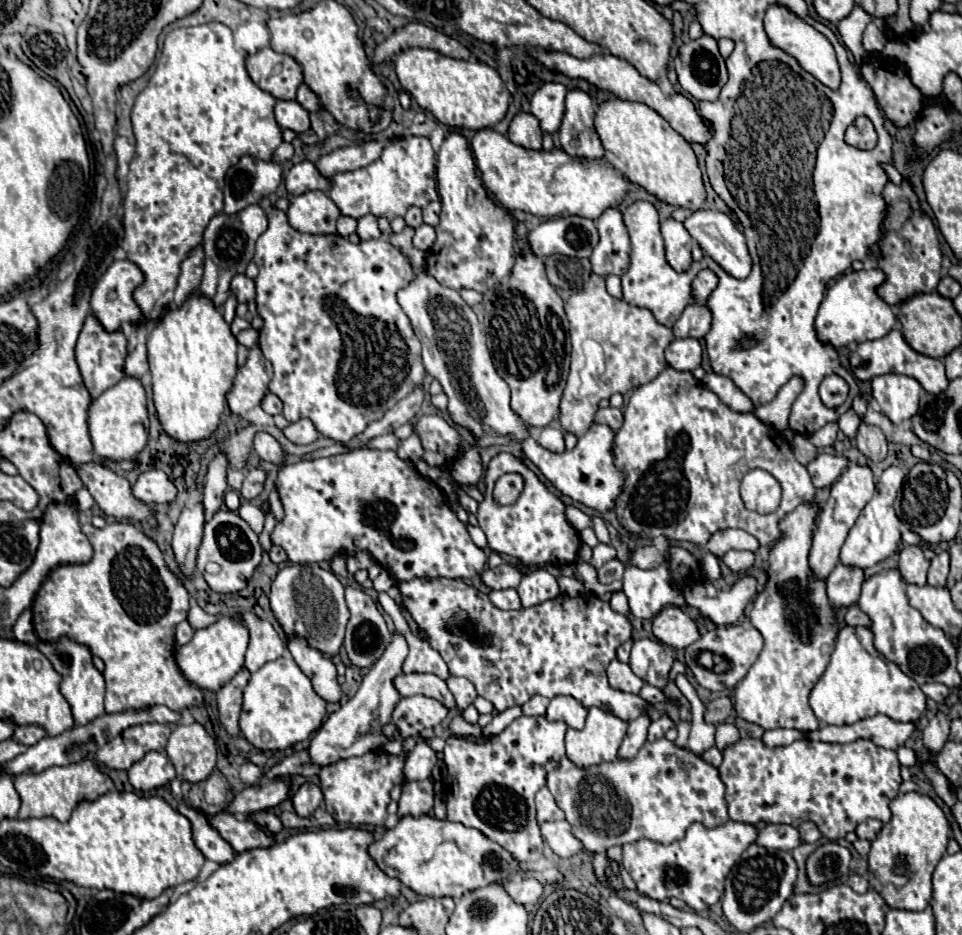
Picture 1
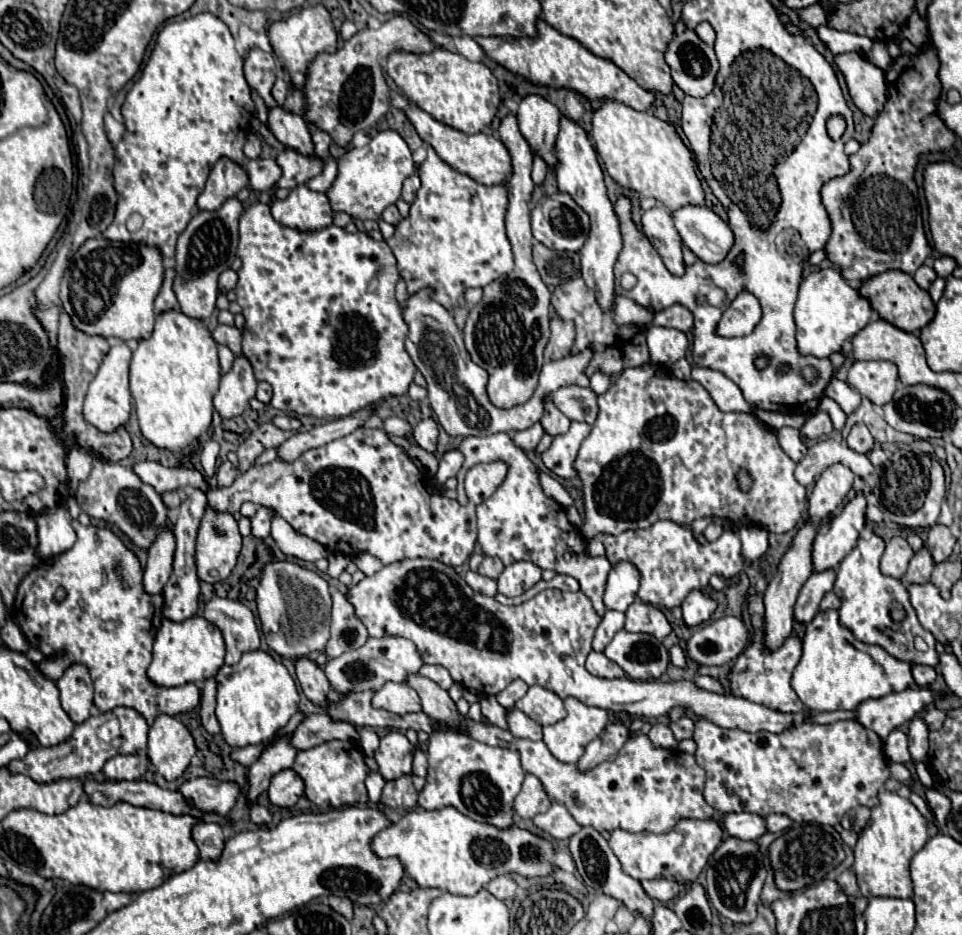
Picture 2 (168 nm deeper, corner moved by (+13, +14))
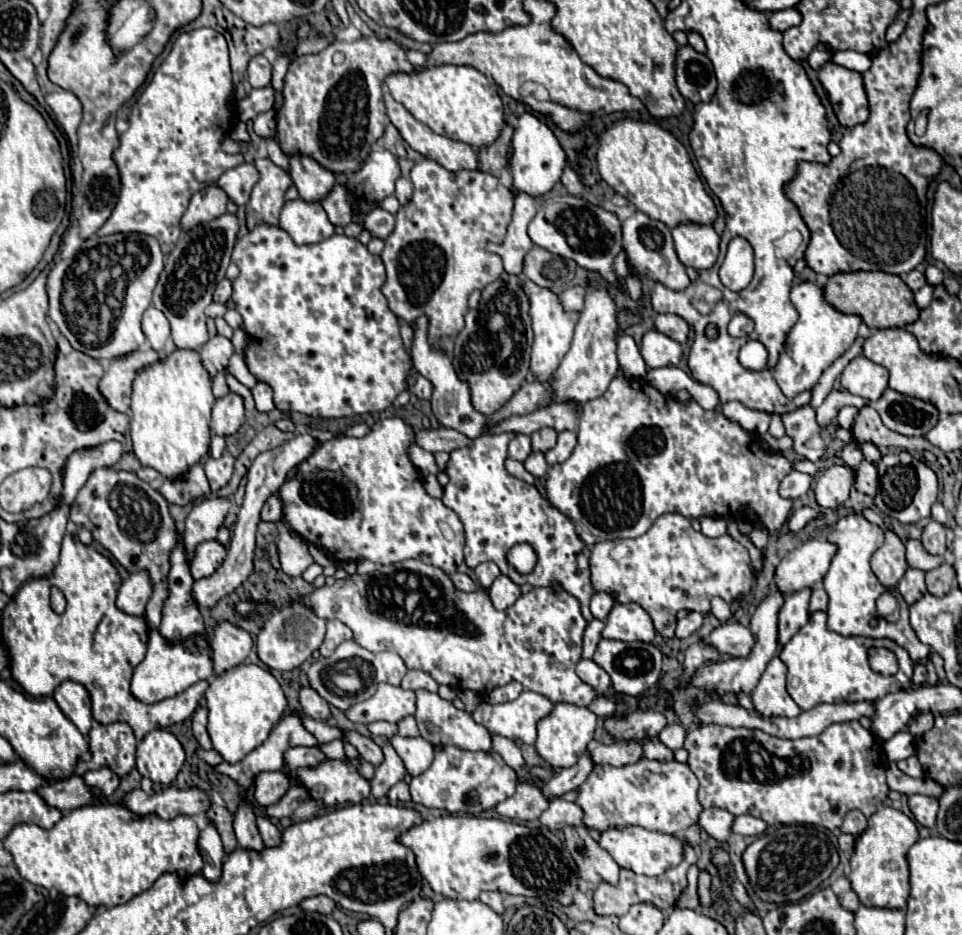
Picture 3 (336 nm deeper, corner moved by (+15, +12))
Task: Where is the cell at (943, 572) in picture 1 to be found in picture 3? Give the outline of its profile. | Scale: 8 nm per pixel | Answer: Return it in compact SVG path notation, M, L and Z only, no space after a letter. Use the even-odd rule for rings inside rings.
M909 568L905 572L905 576L901 578L897 590L901 592L901 596L905 598L905 602L909 606L915 604L927 592L927 588L925 588L925 572L917 570L917 568Z

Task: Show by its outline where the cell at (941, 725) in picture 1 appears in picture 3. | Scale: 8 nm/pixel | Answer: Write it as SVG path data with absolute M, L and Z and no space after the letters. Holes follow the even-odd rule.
M915 756L897 762L897 766L899 766L899 770L901 770L903 774L907 774L907 776L911 776L911 778L921 778L921 776L923 776L923 768L921 768L921 764L919 764L919 760L917 760Z

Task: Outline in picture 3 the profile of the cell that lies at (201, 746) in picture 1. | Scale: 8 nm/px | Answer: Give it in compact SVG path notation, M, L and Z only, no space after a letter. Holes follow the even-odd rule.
M167 730L149 732L137 744L137 770L155 784L171 784L185 762L185 752L179 740Z

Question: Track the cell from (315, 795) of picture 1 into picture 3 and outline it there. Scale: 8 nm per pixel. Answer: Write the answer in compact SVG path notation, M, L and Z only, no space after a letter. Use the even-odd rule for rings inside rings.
M261 772L253 782L253 796L257 804L271 806L289 790L289 778L283 772Z

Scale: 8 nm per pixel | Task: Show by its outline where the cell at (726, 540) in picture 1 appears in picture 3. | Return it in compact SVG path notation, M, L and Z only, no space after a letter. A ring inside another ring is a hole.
M707 516L701 520L701 532L709 538L723 536L727 532L727 520L721 516Z

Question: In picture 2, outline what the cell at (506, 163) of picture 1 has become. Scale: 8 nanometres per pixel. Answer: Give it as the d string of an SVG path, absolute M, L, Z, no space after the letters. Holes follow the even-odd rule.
M399 94L395 96L393 106L397 106L399 110L403 110L409 116L409 120L413 122L415 130L419 132L419 136L425 142L429 142L435 148L435 152L439 154L439 158L445 160L447 164L451 164L455 170L459 170L463 174L469 174L475 182L485 184L485 186L497 186L497 184L507 184L509 182L509 178L513 174L511 154L495 134L485 134L485 132L465 134L461 130L455 130L455 128L447 126L447 124L437 122L427 112L423 112L417 106L413 106L405 96L399 96Z

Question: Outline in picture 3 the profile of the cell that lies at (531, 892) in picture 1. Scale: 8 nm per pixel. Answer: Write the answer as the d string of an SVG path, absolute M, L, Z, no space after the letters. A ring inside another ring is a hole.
M481 892L479 900L493 908L497 914L503 914L503 896L499 892Z

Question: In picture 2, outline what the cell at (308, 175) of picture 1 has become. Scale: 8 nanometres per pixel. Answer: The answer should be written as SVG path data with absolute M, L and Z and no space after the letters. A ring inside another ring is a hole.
M273 158L247 160L245 170L249 172L249 184L253 190L271 190L281 178L281 168Z

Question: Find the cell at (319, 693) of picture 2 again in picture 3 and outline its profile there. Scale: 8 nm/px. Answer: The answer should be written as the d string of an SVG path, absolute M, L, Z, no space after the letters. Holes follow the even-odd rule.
M305 688L299 692L299 702L301 702L301 708L307 716L311 716L313 720L319 720L319 722L327 722L331 718L331 710L329 710L329 704L317 694L313 692L313 688Z

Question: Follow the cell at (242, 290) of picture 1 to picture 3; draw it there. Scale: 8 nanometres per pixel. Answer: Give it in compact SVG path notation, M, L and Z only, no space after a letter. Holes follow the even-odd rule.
M223 278L217 288L215 288L215 294L213 294L213 302L219 302L219 304L227 304L231 300L231 292L233 292L233 286L231 286L231 280Z

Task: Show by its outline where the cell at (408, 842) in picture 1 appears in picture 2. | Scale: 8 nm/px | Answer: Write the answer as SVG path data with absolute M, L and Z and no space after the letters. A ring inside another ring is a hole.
M441 808L441 810L413 810L407 812L399 822L393 822L385 830L373 836L371 840L371 850L379 858L399 858L399 862L405 868L405 874L413 878L421 888L439 888L447 890L451 894L463 894L463 896L473 896L477 894L487 882L499 874L523 874L527 878L533 876L545 876L553 870L551 856L553 856L553 846L547 838L539 838L527 830L521 828L511 828L511 830L499 830L491 824L479 824L471 820L469 816L461 814L457 808Z

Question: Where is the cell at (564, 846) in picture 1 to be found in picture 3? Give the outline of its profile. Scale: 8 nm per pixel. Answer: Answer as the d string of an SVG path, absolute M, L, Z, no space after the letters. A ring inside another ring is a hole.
M551 800L549 808L539 818L549 830L561 830L565 826L577 826L583 820L583 810L575 802L567 800Z

